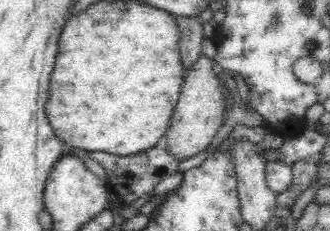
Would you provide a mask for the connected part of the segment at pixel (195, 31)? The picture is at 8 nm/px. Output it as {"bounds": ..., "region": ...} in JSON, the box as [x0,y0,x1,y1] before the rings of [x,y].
{"bounds":[175,16,209,71],"region":[[[182,16],[176,18],[175,21],[180,32],[178,45],[183,67],[185,67],[185,71],[189,71],[195,58],[201,55],[201,42],[209,32],[209,28],[199,16]]]}

